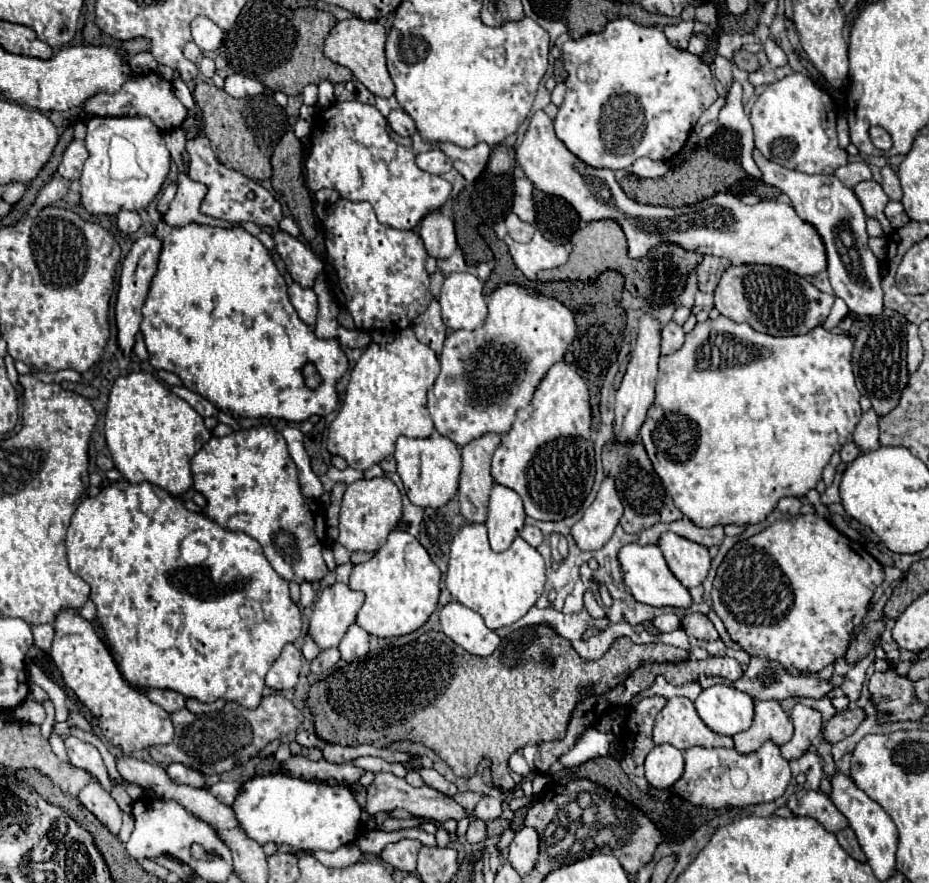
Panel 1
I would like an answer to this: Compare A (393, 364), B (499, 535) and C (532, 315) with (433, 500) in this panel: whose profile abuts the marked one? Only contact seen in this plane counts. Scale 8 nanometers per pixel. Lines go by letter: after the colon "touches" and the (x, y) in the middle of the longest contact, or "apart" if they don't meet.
A: touches (409, 437)
B: apart
C: touches (448, 438)

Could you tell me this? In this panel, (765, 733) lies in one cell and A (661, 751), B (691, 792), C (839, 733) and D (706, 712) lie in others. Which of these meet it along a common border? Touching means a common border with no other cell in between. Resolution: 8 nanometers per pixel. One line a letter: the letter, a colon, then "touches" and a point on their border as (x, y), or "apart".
A: apart
B: touches (757, 749)
C: apart
D: touches (751, 721)

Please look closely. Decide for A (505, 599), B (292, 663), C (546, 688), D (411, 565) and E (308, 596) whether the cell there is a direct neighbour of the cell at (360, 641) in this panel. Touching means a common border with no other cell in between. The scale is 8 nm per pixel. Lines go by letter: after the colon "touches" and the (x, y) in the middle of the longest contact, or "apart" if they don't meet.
A: apart
B: apart
C: touches (355, 661)
D: touches (363, 628)
E: apart

